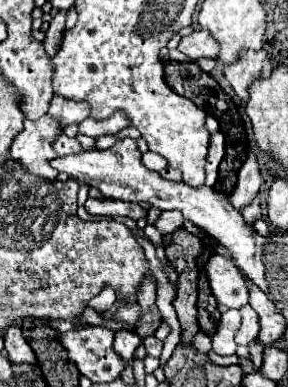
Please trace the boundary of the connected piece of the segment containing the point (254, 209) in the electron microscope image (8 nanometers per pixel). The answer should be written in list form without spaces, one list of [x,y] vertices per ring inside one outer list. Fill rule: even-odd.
[[[255,196],[255,200],[249,202],[249,204],[241,210],[241,216],[243,216],[249,224],[253,224],[253,220],[261,216],[261,200],[259,200],[259,196]]]

